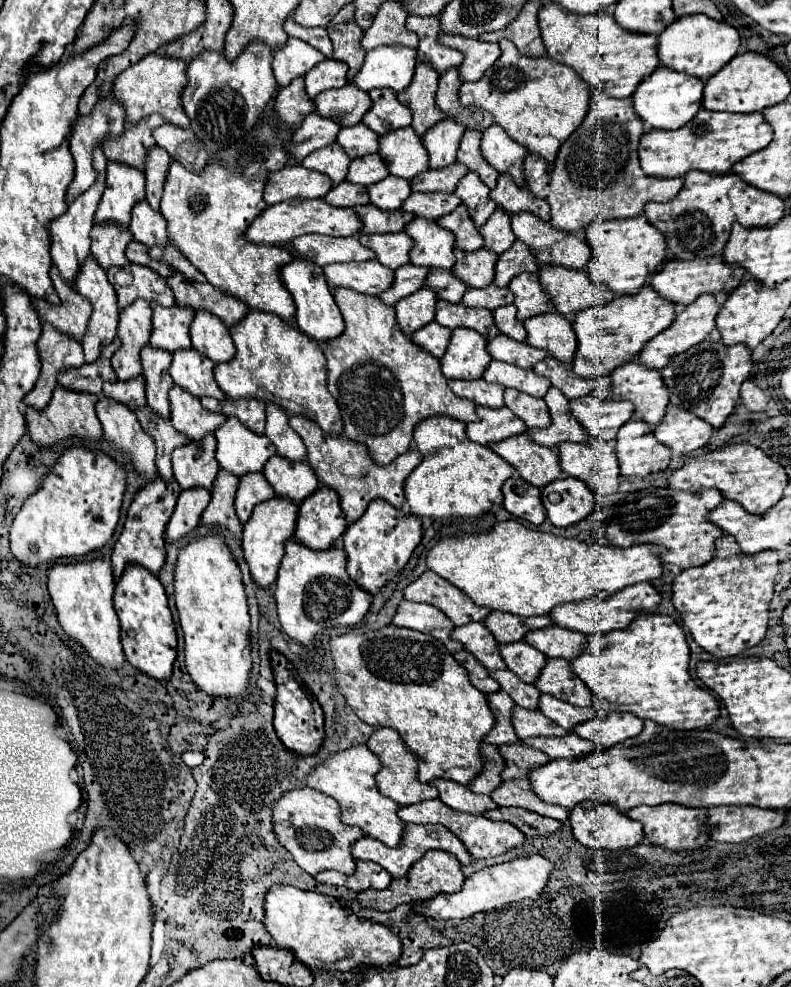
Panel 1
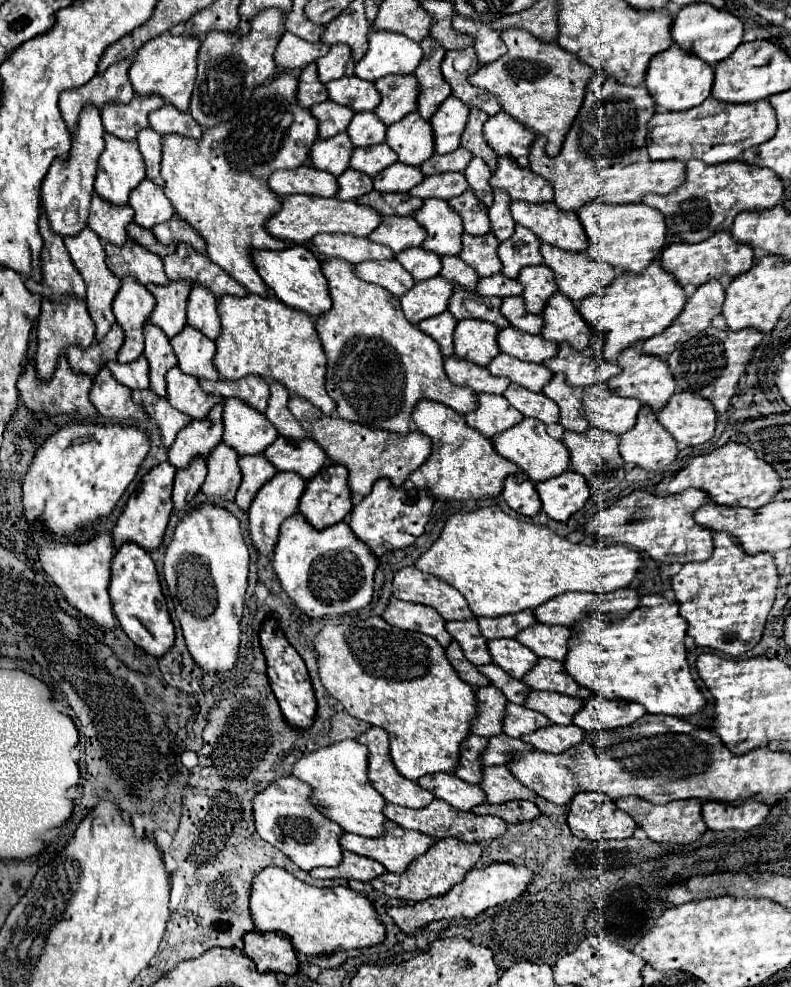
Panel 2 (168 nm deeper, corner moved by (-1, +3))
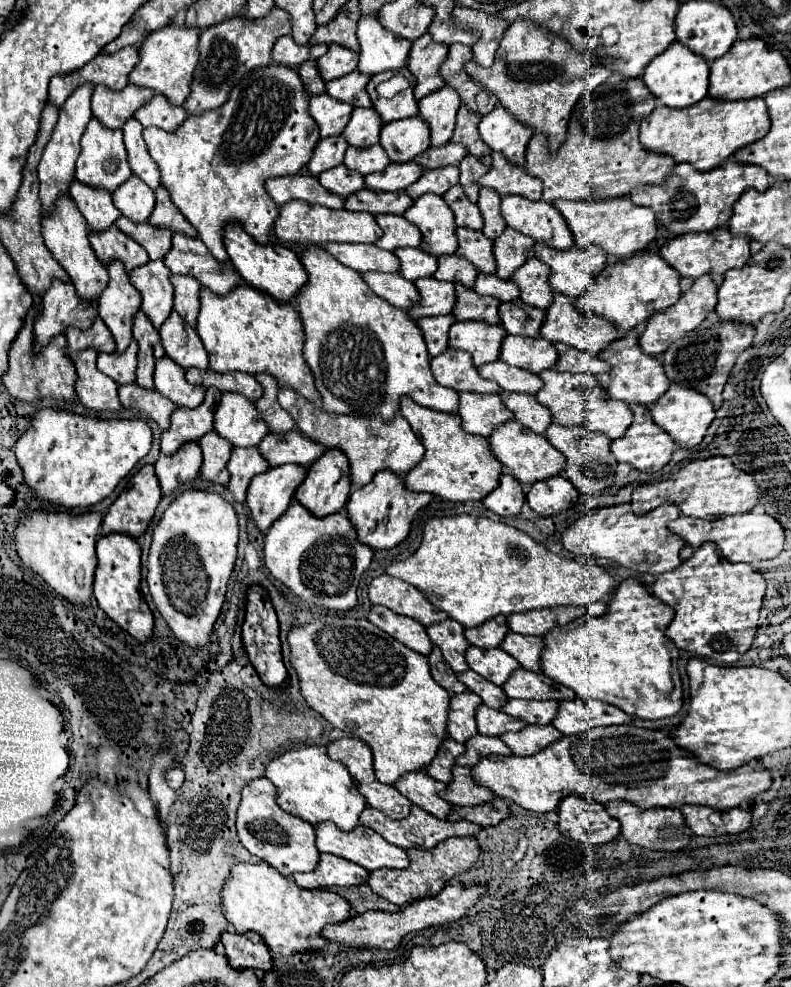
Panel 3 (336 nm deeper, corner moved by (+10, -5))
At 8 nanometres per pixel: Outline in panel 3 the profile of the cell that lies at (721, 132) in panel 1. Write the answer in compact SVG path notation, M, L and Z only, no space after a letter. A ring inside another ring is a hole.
M712 97L692 105L692 109L668 109L658 105L640 125L640 143L650 153L672 157L676 163L690 163L700 171L710 171L728 161L734 151L762 139L770 131L770 117L764 99L716 101Z

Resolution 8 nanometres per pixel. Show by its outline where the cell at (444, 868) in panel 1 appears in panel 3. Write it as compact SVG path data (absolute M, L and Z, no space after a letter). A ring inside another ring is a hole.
M452 837L436 845L434 849L408 849L410 867L408 869L380 869L372 871L368 885L374 893L396 905L410 905L414 901L438 895L440 889L456 875L468 871L478 861L480 849L474 837Z

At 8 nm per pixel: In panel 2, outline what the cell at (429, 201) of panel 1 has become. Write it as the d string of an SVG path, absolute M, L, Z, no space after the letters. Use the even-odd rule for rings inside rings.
M455 171L455 173L429 175L419 185L415 185L415 189L411 189L409 193L423 201L429 197L439 197L439 199L449 201L451 197L457 197L467 189L469 189L469 185L465 181L465 175L461 171Z

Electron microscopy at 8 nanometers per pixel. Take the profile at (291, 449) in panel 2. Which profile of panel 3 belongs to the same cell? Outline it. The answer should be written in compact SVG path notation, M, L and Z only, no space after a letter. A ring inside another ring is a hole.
M294 429L286 435L268 433L260 441L258 449L270 467L280 467L286 463L308 467L310 463L318 461L324 453L324 447L320 443L310 441L308 437L300 435L300 431Z

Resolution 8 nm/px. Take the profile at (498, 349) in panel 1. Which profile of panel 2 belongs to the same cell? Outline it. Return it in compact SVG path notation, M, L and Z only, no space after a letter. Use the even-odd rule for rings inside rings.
M515 327L501 329L499 347L503 353L531 363L543 363L555 357L559 351L559 345L555 341L547 341L541 335L531 335Z

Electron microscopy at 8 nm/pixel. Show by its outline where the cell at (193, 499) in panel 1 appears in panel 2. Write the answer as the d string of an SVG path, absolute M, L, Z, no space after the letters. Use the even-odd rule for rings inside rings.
M195 457L185 469L177 469L175 483L173 483L173 505L177 511L189 507L193 495L201 489L207 475L207 461L205 457Z

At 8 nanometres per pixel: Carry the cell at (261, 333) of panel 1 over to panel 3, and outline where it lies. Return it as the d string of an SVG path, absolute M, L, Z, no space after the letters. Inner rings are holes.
M240 285L226 297L218 297L216 293L202 289L200 303L196 331L210 357L212 371L220 375L234 371L250 375L268 373L278 379L280 387L290 387L312 403L320 399L312 371L302 357L302 321L292 305L278 303L250 285Z

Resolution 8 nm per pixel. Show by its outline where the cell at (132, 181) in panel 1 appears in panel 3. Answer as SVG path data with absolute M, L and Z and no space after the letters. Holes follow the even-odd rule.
M92 119L88 123L84 135L82 135L80 145L82 145L82 153L76 161L76 179L80 183L112 193L132 175L132 171L128 167L128 161L126 161L126 149L124 149L120 129L106 129L106 127L100 125L100 121Z

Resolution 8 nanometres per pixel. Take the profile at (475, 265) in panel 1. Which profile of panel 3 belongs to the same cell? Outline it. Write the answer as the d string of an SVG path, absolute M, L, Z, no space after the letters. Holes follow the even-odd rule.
M456 229L458 249L456 255L470 261L480 273L494 273L496 263L492 257L492 241L484 237L482 231L472 229Z

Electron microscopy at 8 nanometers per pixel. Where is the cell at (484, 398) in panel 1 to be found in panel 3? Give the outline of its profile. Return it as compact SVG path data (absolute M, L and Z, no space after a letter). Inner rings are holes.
M446 349L446 353L432 359L432 373L434 379L450 387L458 393L470 391L470 393L498 393L500 387L496 381L482 379L478 375L478 369L472 365L472 357L466 351Z

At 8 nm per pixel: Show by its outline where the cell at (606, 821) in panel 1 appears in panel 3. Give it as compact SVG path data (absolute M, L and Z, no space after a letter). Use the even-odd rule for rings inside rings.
M576 795L562 799L558 817L560 833L580 843L602 845L616 839L620 833L620 823L606 813L604 805Z

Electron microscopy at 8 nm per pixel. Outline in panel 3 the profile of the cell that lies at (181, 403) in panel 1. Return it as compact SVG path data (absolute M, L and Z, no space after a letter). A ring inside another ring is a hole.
M168 357L156 363L154 383L160 395L168 397L174 405L186 407L186 409L196 409L204 401L204 395L206 395L206 389L188 385L188 381L184 379L184 369L180 369L180 365L176 365Z

